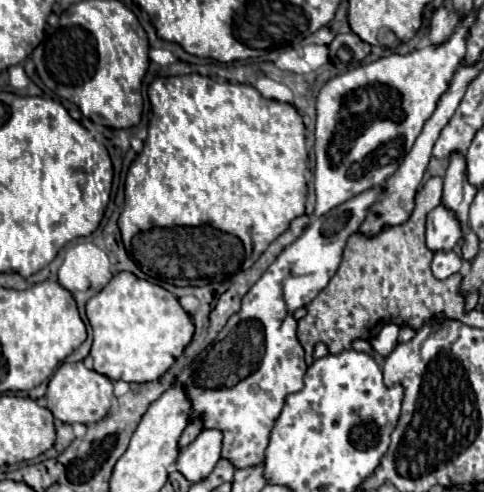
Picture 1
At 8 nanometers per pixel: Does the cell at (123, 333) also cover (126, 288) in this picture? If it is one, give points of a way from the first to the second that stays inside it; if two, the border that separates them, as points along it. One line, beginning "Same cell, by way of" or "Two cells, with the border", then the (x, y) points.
Same cell, by way of (117, 316), (116, 291)

